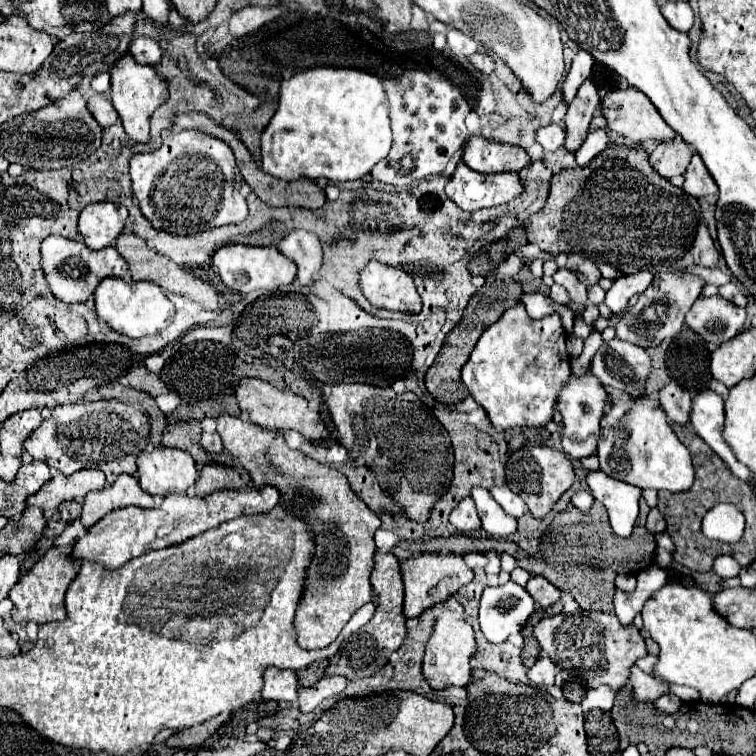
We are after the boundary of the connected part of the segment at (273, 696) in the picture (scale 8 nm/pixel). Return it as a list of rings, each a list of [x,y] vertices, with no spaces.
[[[269,668],[263,674],[263,700],[275,700],[275,702],[291,702],[297,700],[297,674],[293,670],[279,670]]]

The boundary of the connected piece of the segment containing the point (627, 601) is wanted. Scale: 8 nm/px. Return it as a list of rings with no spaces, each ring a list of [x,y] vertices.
[[[621,590],[615,592],[615,614],[623,626],[633,624],[633,618],[641,612],[643,604],[645,604],[645,600],[639,594],[631,596],[631,594],[621,592]]]

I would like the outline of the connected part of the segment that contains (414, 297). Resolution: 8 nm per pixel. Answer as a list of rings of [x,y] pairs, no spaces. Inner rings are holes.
[[[371,260],[361,270],[361,292],[377,308],[417,314],[421,298],[415,290],[413,278],[403,268],[393,268]]]

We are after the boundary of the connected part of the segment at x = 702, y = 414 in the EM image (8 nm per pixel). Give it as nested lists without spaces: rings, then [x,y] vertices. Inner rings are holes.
[[[711,388],[699,390],[693,396],[691,404],[691,414],[689,414],[693,430],[713,448],[713,452],[719,454],[719,458],[729,466],[729,470],[735,474],[735,478],[749,482],[751,472],[737,462],[735,454],[729,450],[727,442],[721,436],[723,422],[725,422],[725,412],[723,412],[723,398],[713,392]]]

